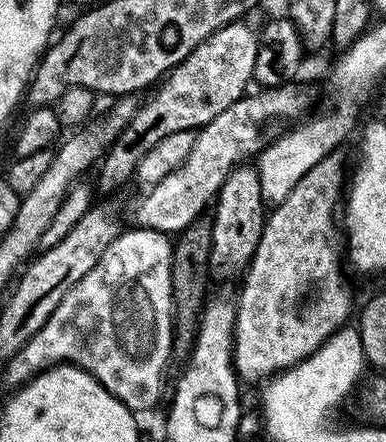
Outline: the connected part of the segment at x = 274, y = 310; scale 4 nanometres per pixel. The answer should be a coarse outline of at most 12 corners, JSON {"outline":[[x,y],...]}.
{"outline":[[335,151],[269,210],[236,299],[261,382],[349,322]]}

